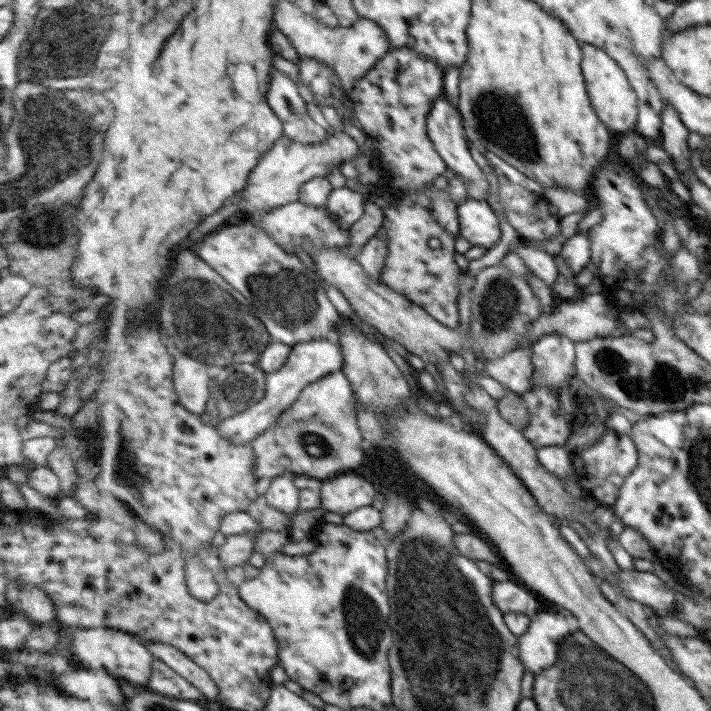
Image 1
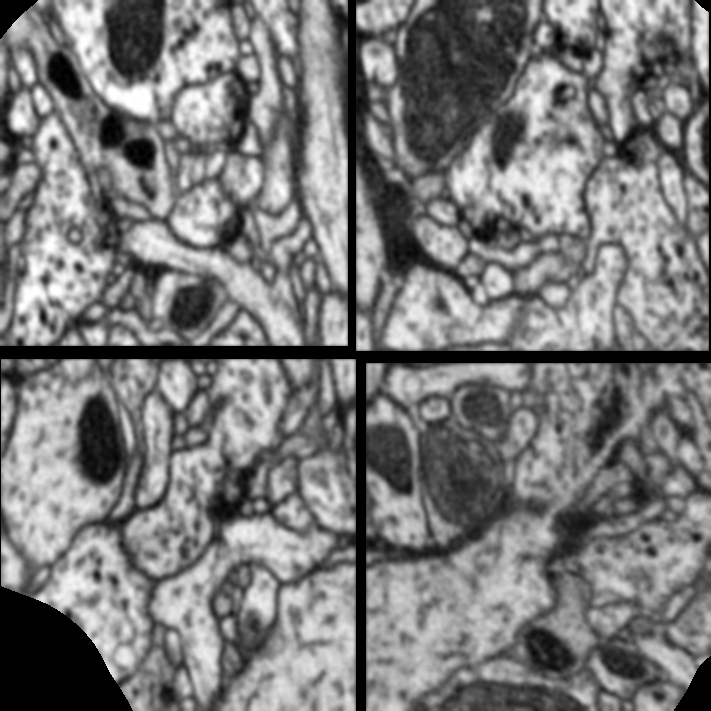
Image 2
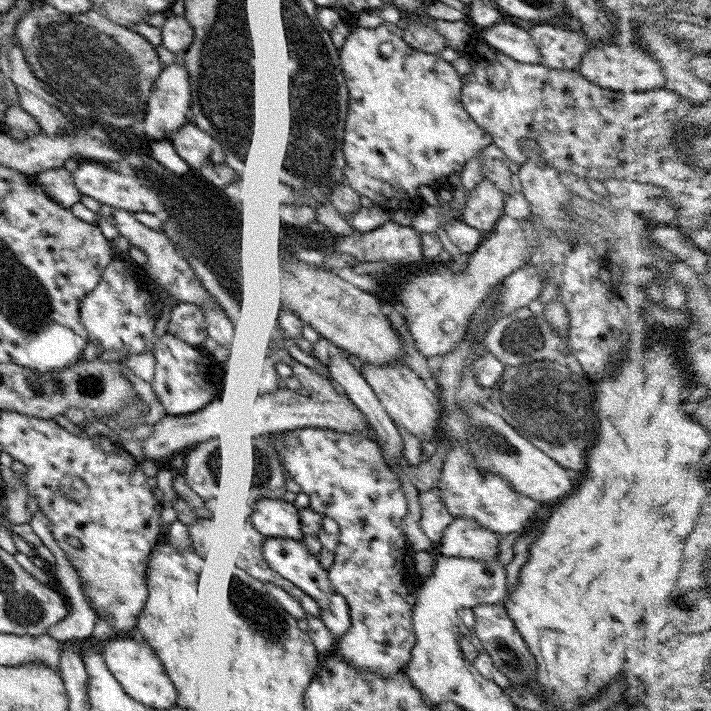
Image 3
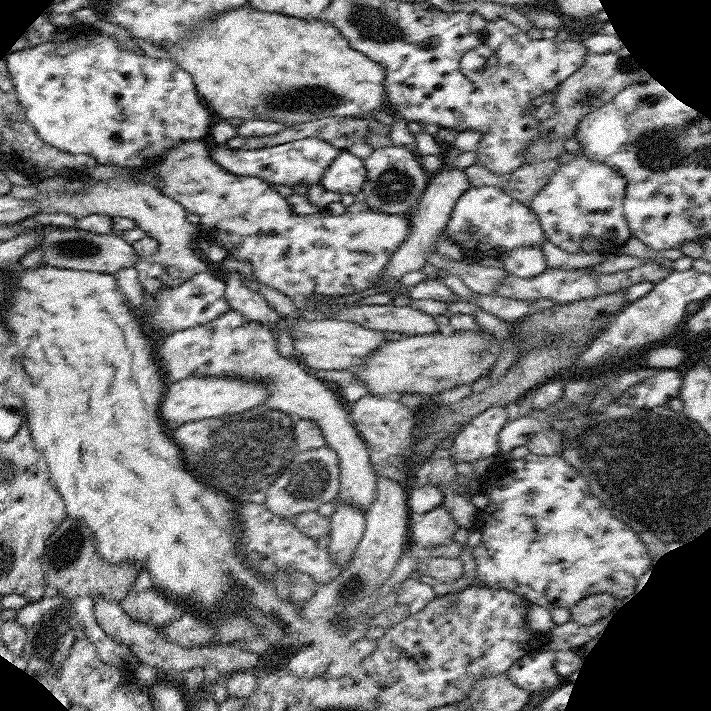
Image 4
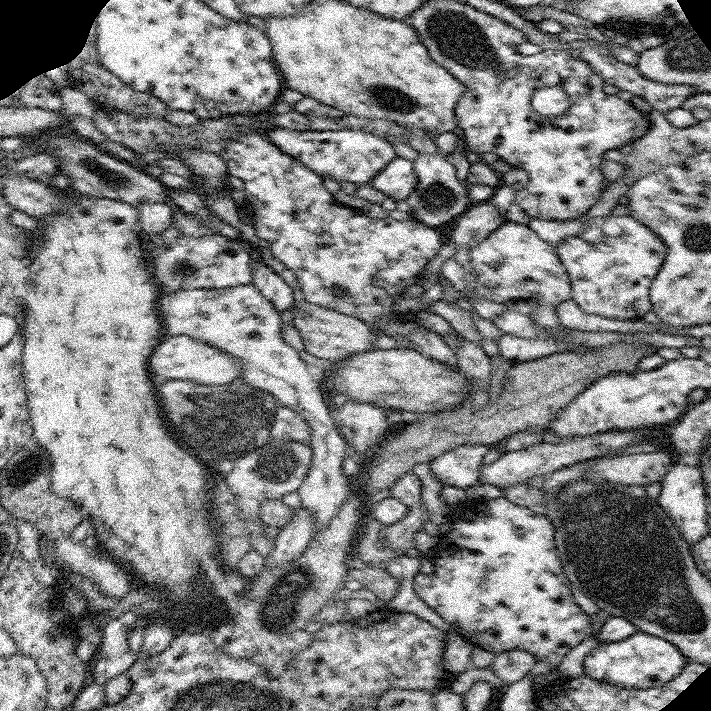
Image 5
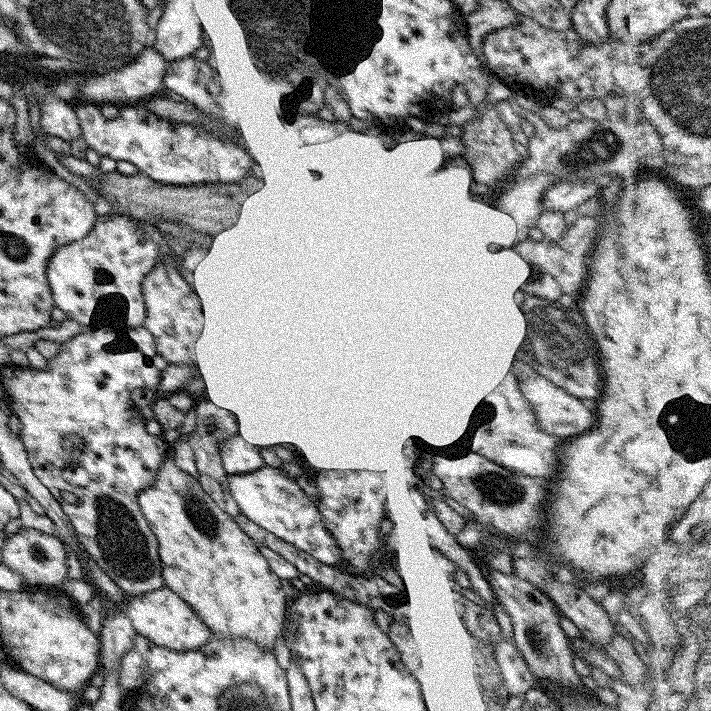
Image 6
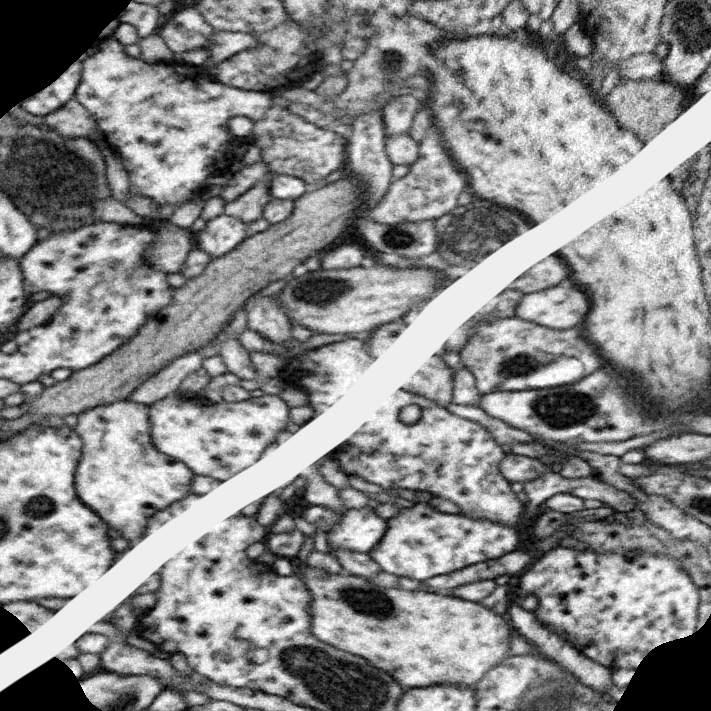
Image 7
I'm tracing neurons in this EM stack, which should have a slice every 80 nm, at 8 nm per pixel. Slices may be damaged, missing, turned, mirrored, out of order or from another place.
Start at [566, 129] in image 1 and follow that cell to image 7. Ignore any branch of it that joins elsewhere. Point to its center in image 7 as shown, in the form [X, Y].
[419, 637]

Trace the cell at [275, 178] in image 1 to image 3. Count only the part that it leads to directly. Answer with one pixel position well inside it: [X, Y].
[437, 668]

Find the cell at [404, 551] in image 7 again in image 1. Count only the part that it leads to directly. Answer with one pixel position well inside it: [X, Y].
[446, 131]

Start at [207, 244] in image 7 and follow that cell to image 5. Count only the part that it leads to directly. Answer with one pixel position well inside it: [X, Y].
[457, 467]

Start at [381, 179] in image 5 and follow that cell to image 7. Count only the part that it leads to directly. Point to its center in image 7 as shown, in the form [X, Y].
[359, 530]

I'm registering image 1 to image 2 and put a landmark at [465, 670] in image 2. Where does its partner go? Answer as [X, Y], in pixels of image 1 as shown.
[90, 171]

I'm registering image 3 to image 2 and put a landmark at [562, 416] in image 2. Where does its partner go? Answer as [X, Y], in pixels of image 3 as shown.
[581, 293]

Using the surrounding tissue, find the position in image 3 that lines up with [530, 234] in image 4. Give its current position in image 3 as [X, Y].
[170, 337]

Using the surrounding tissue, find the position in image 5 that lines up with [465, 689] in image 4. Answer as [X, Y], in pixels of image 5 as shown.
[376, 706]

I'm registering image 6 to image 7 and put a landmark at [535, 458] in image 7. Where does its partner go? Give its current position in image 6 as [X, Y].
[435, 507]

